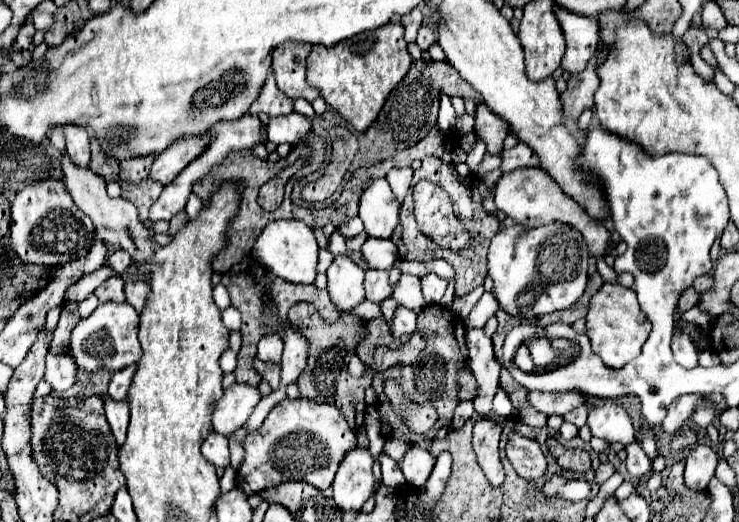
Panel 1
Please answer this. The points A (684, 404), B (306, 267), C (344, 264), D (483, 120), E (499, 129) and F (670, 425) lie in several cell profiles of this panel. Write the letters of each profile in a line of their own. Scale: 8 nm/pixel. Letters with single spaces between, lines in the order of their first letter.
A F
B
C
D E

